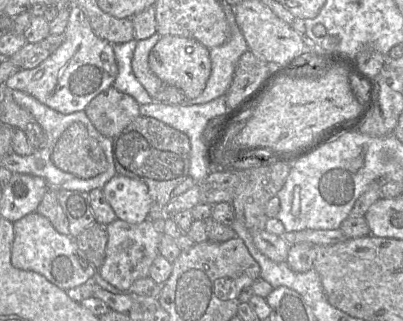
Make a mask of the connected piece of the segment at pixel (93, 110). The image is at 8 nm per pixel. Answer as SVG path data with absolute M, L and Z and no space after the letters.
M114 86L95 96L84 111L95 129L108 138L115 137L141 116L140 104Z

